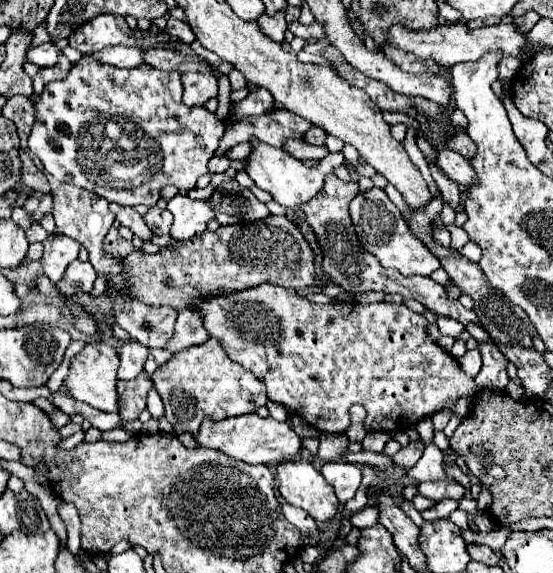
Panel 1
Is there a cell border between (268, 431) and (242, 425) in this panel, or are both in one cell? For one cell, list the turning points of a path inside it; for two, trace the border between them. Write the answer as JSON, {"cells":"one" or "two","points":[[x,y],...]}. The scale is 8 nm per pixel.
{"cells":"one","points":[[255,435]]}

